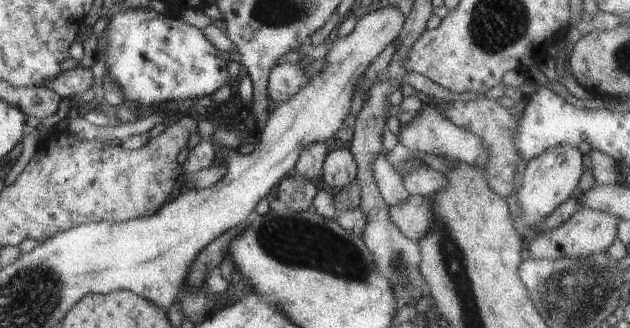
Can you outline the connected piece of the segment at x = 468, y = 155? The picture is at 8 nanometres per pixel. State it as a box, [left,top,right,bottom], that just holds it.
[397,106,488,167]

